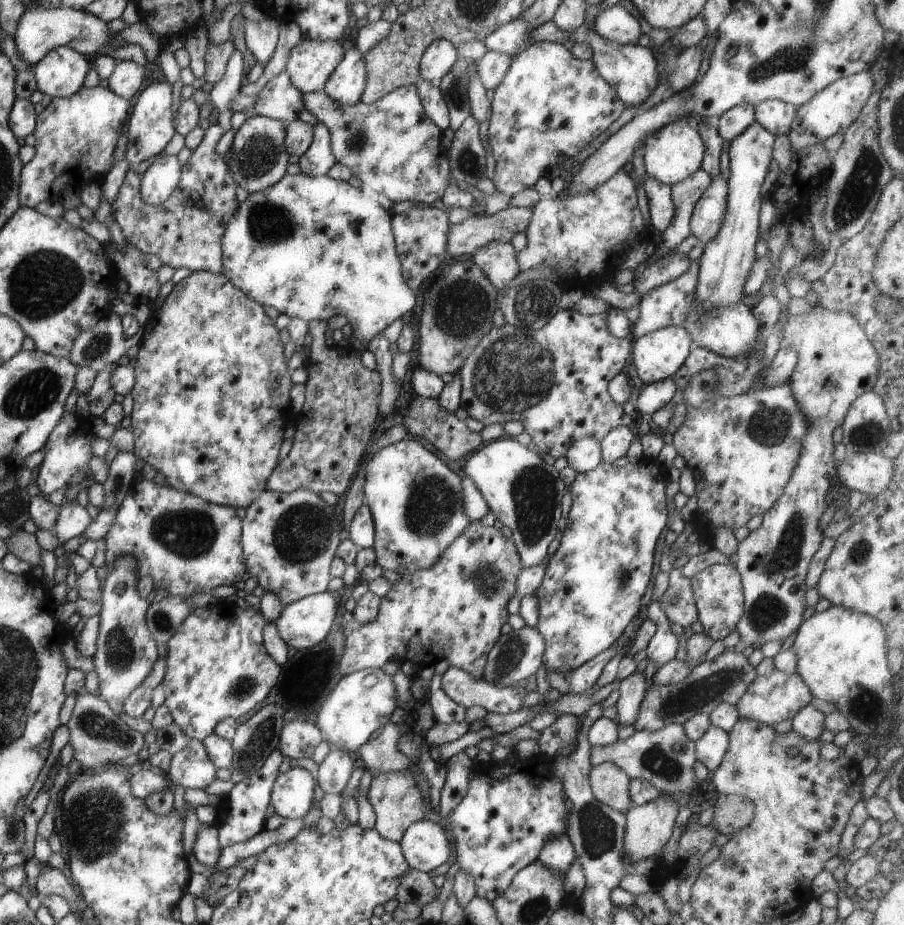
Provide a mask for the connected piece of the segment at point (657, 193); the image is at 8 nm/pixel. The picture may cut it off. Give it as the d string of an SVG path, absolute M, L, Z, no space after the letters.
M644 177L652 225L661 232L666 230L676 215L672 188L651 177Z

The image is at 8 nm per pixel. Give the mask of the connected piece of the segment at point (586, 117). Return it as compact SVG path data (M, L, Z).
M532 43L513 58L491 103L488 135L496 159L496 174L492 179L496 189L512 196L533 188L542 177L553 176L567 159L578 156L594 138L608 129L625 109L614 88L601 78L594 62L575 58L561 43Z

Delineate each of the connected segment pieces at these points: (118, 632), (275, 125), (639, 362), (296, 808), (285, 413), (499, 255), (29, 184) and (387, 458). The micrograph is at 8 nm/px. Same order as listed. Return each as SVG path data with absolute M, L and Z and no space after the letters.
M122 556L112 569L104 568L102 573L103 598L99 613L97 650L92 660L99 677L99 698L102 698L116 715L125 713L123 705L127 697L140 686L153 670L159 658L157 643L151 638L145 615L151 604L137 592L138 578L135 574L133 557Z
M261 115L247 117L246 122L235 133L234 143L225 155L228 167L238 185L249 194L261 192L277 184L289 167L289 155L284 149L287 126L277 119Z
M668 326L650 332L633 340L630 362L638 371L640 383L648 385L673 375L685 364L686 358L694 348L690 334L681 326Z
M290 768L279 774L271 793L275 812L284 819L304 817L312 808L316 777L304 768Z
M194 271L188 278L180 280L174 289L164 300L160 309L152 308L150 319L142 327L143 335L139 343L140 351L133 360L135 366L135 384L131 394L134 399L134 408L130 417L132 423L130 429L135 437L133 454L141 463L151 464L156 471L164 474L170 487L190 492L208 503L227 505L231 508L247 508L257 500L263 491L267 490L267 483L271 473L277 466L278 454L283 444L283 431L290 420L294 418L289 397L291 372L288 371L286 358L283 351L284 343L279 338L274 320L271 320L264 312L264 308L254 300L249 300L244 292L235 288L227 277L221 273L210 271Z
M490 242L472 255L471 260L498 290L506 288L521 272L517 252L511 243Z
M102 86L81 87L73 96L54 97L37 115L35 156L21 172L21 207L60 201L66 190L82 192L82 186L102 184L114 165L114 152L132 101Z
M409 436L378 450L365 466L364 499L375 525L375 563L385 570L406 575L433 566L445 549L470 524L463 514L461 480L415 436Z

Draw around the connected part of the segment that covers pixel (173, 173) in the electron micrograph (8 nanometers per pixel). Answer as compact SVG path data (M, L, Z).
M158 156L141 175L141 200L148 205L166 202L181 180L181 169L177 156Z

